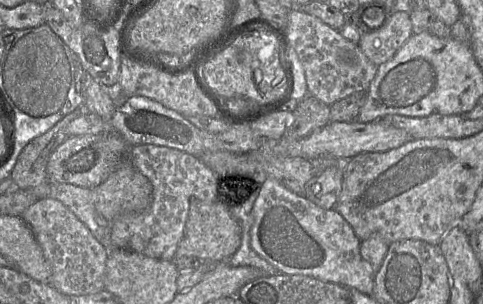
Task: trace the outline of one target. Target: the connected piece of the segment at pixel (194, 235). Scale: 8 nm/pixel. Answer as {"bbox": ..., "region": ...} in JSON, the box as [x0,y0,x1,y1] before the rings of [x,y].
{"bbox":[174,198,241,263],"region":[[[192,198],[183,236],[174,258],[193,256],[203,260],[203,263],[227,261],[239,248],[241,236],[240,224],[231,216],[223,202],[206,202]]]}

